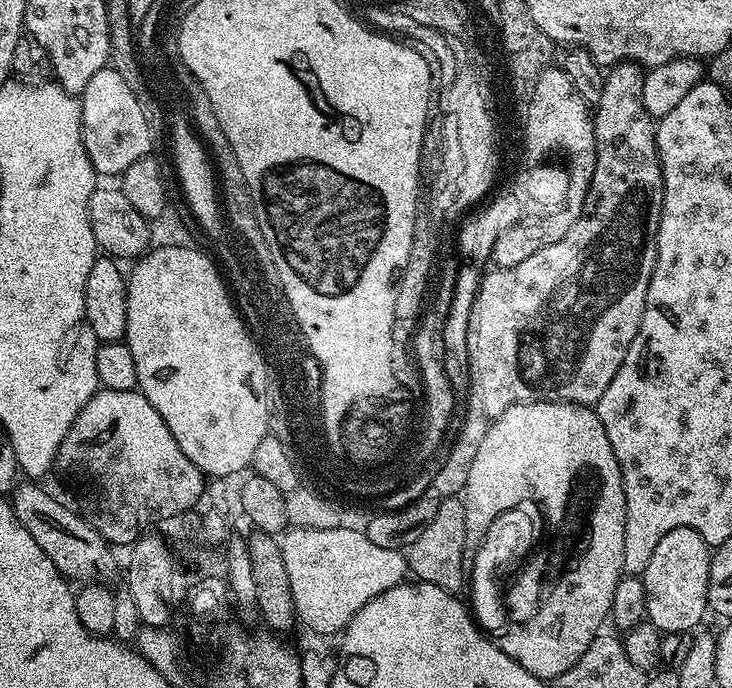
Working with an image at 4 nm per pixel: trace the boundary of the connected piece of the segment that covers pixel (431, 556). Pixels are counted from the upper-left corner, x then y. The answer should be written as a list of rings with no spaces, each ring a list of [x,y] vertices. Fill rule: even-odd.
[[[459,495],[447,496],[441,499],[438,511],[434,513],[434,518],[430,518],[426,530],[422,530],[419,538],[414,538],[414,542],[406,549],[407,571],[415,577],[421,584],[433,584],[442,590],[456,594],[461,590],[464,580],[466,584],[466,573],[462,570],[462,550],[466,546],[466,510],[463,499]]]

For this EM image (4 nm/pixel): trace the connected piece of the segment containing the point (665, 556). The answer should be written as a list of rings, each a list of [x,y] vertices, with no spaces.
[[[690,527],[675,528],[654,546],[650,566],[646,566],[644,589],[646,590],[647,623],[653,624],[661,634],[687,632],[701,627],[700,619],[709,611],[708,583],[713,549],[698,530]]]

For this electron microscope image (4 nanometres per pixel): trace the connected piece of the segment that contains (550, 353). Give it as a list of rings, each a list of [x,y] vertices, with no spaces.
[[[621,62],[607,69],[602,86],[602,98],[594,112],[594,138],[596,139],[596,165],[594,174],[586,194],[581,214],[569,229],[563,229],[562,236],[553,244],[541,243],[530,258],[518,262],[518,266],[509,268],[493,267],[492,272],[485,271],[480,277],[480,288],[474,298],[474,306],[470,310],[470,322],[466,334],[466,346],[470,350],[470,388],[474,399],[486,410],[489,418],[501,416],[505,410],[515,404],[533,404],[539,400],[561,400],[563,404],[583,404],[594,406],[606,394],[606,386],[614,382],[614,374],[618,374],[618,366],[626,358],[626,350],[634,342],[640,329],[642,314],[646,306],[646,290],[650,286],[650,278],[656,261],[656,235],[658,222],[662,214],[662,194],[664,179],[660,155],[656,149],[656,124],[654,117],[648,113],[642,102],[642,82],[645,69],[635,62]]]

